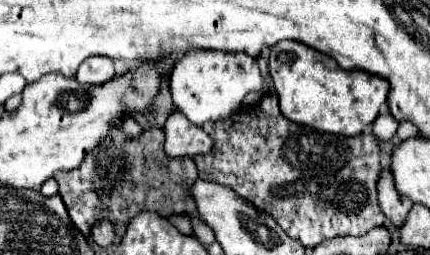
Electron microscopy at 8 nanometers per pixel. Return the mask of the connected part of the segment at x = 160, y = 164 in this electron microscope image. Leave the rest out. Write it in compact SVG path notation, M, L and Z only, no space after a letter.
M113 125L109 135L87 153L79 169L55 173L59 195L73 223L85 237L91 235L93 225L103 219L113 223L115 235L123 237L129 221L141 211L155 211L161 217L197 217L195 203L189 197L189 189L197 177L195 163L191 157L167 157L163 141L163 129L145 129L139 137L127 137L119 125Z

